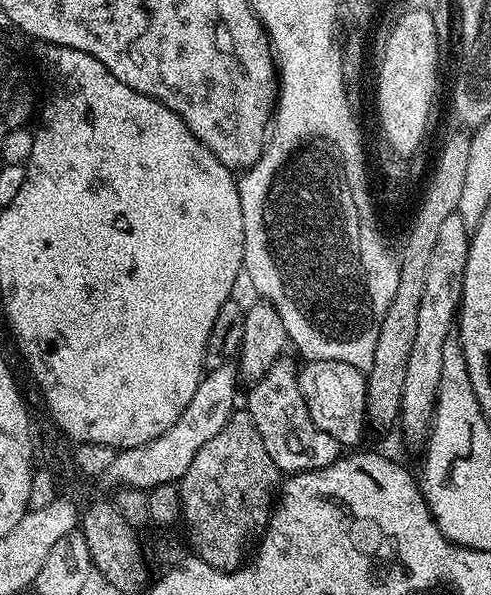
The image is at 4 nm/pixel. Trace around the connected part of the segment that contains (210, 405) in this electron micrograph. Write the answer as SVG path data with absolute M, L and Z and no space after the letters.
M229 363L207 370L200 378L198 391L194 391L194 399L190 399L190 403L186 403L186 411L178 415L178 423L174 423L170 431L158 435L158 439L142 443L142 447L119 450L114 463L104 472L103 484L112 485L111 487L129 485L147 491L159 485L179 482L186 475L186 467L190 467L194 455L198 455L198 450L209 439L214 439L214 435L218 435L218 431L226 427L230 415L236 412L236 381L238 382L238 369L235 364Z

